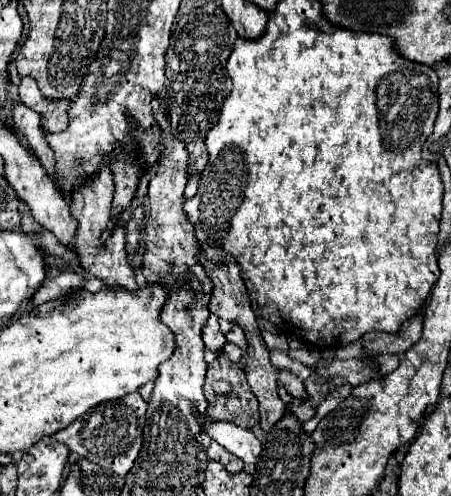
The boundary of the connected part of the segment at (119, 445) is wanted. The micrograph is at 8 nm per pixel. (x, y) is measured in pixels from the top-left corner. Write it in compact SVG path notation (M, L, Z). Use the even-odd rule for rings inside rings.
M132 392L124 398L102 402L72 422L68 428L54 434L58 442L64 442L68 450L80 458L96 462L104 468L110 468L116 474L128 474L140 448L142 448L142 430L144 430L146 402L140 392Z

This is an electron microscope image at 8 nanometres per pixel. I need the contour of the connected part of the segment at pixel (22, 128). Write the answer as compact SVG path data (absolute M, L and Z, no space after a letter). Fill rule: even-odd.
M16 102L12 108L12 122L14 122L14 130L20 136L24 136L26 142L30 144L30 148L36 152L42 166L50 174L50 178L56 178L54 150L46 142L48 132L44 132L44 126L40 126L40 114L32 112L32 108L24 106L22 102Z

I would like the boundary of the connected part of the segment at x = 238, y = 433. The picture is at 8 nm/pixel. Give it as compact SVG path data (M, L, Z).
M196 414L196 418L202 424L202 430L208 432L208 436L216 440L220 446L224 446L228 452L232 452L246 464L254 464L258 460L262 444L250 430L236 426L234 422L208 422L206 414L204 416Z

